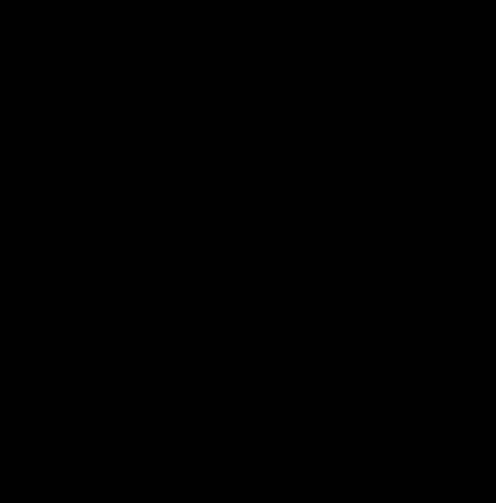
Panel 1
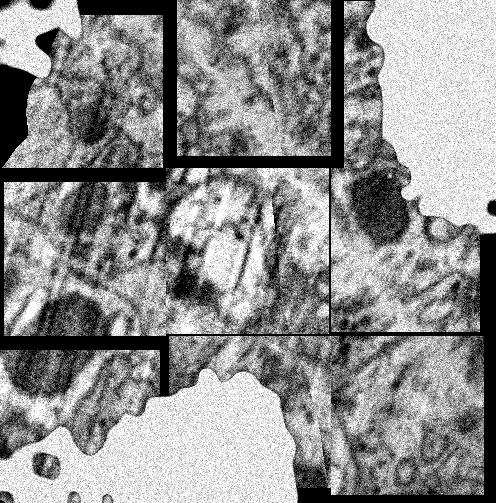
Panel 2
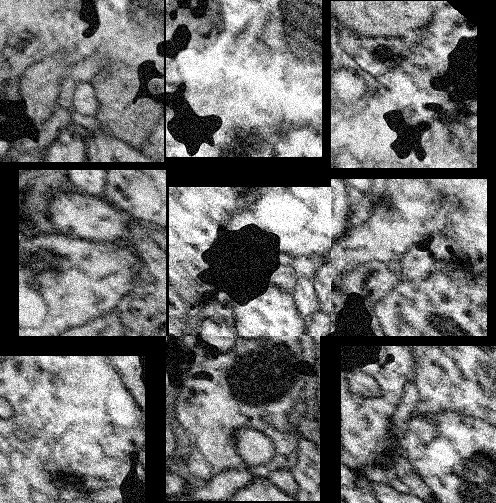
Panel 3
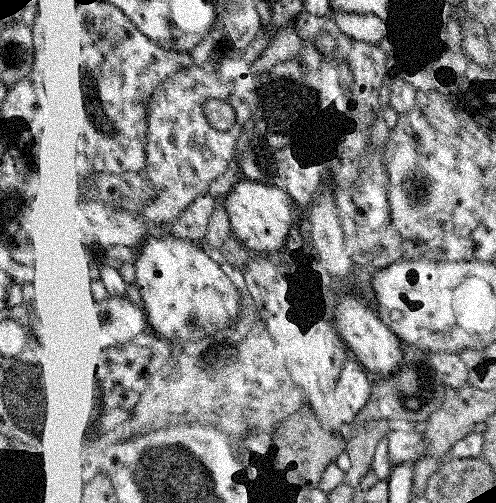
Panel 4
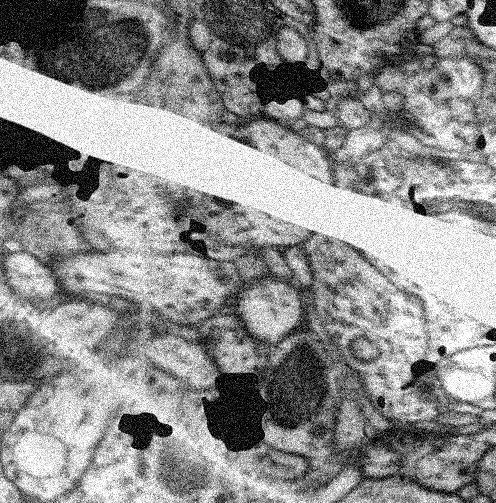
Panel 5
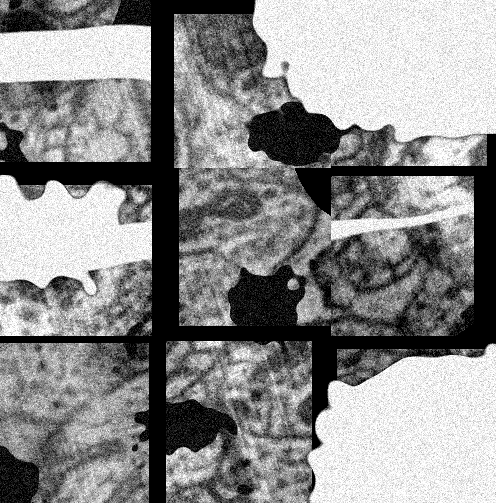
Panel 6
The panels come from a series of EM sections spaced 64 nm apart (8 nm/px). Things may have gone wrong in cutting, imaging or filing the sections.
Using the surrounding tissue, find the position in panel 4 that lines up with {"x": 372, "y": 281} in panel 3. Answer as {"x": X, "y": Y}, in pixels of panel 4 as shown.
{"x": 141, "y": 190}

